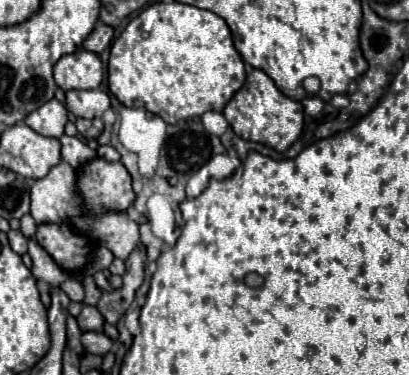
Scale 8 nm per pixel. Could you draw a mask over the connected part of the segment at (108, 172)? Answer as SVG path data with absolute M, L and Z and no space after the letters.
M92 159L78 169L78 191L90 213L124 211L136 197L124 165L104 159Z

